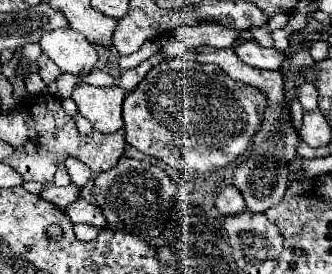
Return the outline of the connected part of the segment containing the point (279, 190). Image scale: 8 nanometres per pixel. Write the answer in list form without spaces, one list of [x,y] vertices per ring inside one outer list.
[[[200,46],[200,48],[194,48],[194,52],[198,54],[198,62],[220,66],[236,82],[254,86],[266,96],[266,108],[264,108],[264,118],[260,122],[260,128],[256,130],[254,138],[248,146],[248,152],[242,156],[240,164],[232,172],[232,184],[242,192],[248,210],[264,212],[266,208],[270,208],[282,200],[286,186],[288,186],[288,174],[290,174],[288,164],[298,156],[296,148],[300,144],[300,136],[294,126],[292,112],[286,104],[288,98],[286,98],[286,90],[284,90],[284,80],[278,70],[258,70],[248,64],[240,64],[240,60],[232,48],[216,50],[212,46]]]

